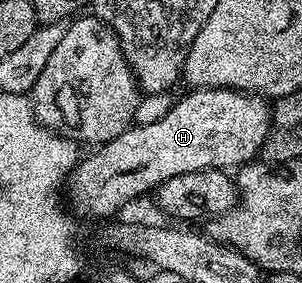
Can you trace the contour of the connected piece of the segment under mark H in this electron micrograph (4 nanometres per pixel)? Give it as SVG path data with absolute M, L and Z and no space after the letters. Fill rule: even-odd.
M220 86L204 90L191 88L186 92L188 94L183 99L175 100L169 112L155 123L132 124L125 132L121 132L121 136L102 143L96 149L99 150L96 154L91 154L88 158L87 155L80 157L78 164L71 171L71 177L65 183L70 209L80 219L110 219L115 216L110 214L117 213L122 206L129 205L134 198L139 198L142 194L150 195L158 186L165 184L165 180L173 180L173 176L202 170L230 171L260 157L271 127L271 106L260 95L245 94L242 90L230 90Z

